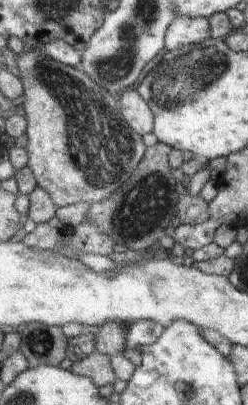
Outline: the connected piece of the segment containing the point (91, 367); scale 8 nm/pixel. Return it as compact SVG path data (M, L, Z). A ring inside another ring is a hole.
M93 352L84 360L76 361L71 368L73 373L88 377L97 387L117 384L117 368L113 368L113 356Z

